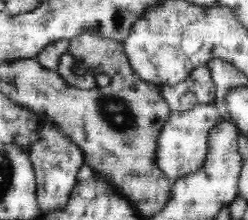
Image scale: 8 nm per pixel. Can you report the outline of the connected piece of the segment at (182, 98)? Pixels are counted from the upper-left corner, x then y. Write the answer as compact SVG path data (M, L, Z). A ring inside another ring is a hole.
M206 66L195 68L186 80L175 85L163 85L162 94L172 111L186 111L196 104L215 101L214 84Z

